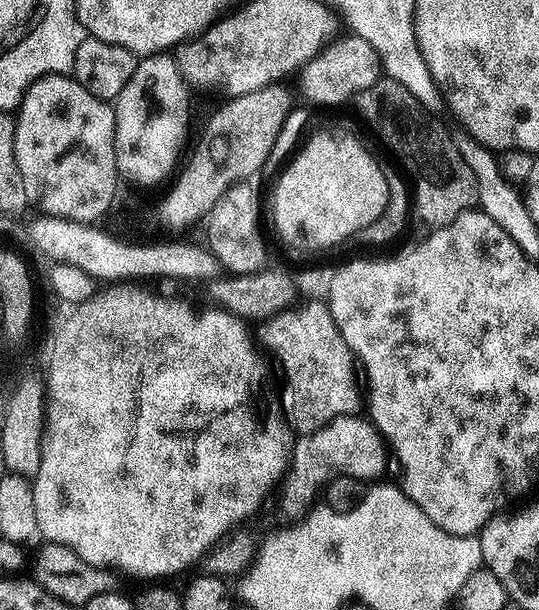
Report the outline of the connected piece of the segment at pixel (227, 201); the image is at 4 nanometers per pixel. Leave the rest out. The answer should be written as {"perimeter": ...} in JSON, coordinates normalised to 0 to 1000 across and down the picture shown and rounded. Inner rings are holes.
{"perimeter":[[[447,298],[417,307],[417,315],[414,310],[406,316],[382,357],[391,418],[401,421],[403,434],[417,448],[432,452],[471,451],[499,431],[497,407],[482,382],[482,321],[464,303],[466,300]]]}

